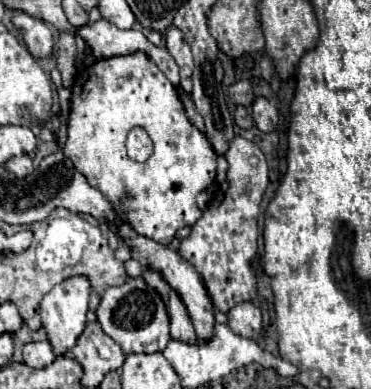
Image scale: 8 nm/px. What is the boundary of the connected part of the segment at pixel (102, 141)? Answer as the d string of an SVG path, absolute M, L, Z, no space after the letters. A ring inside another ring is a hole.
M135 52L129 56L103 58L91 66L85 66L75 74L71 92L71 114L67 120L67 140L63 146L63 154L93 186L99 186L99 190L103 190L103 194L107 194L107 198L111 198L111 202L115 202L115 206L119 206L119 210L123 210L131 218L131 228L137 234L147 236L155 242L171 244L179 228L193 226L203 216L195 198L215 180L217 158L205 134L187 120L175 86L145 54ZM135 126L145 128L155 142L151 158L143 164L129 160L125 148L127 134Z

